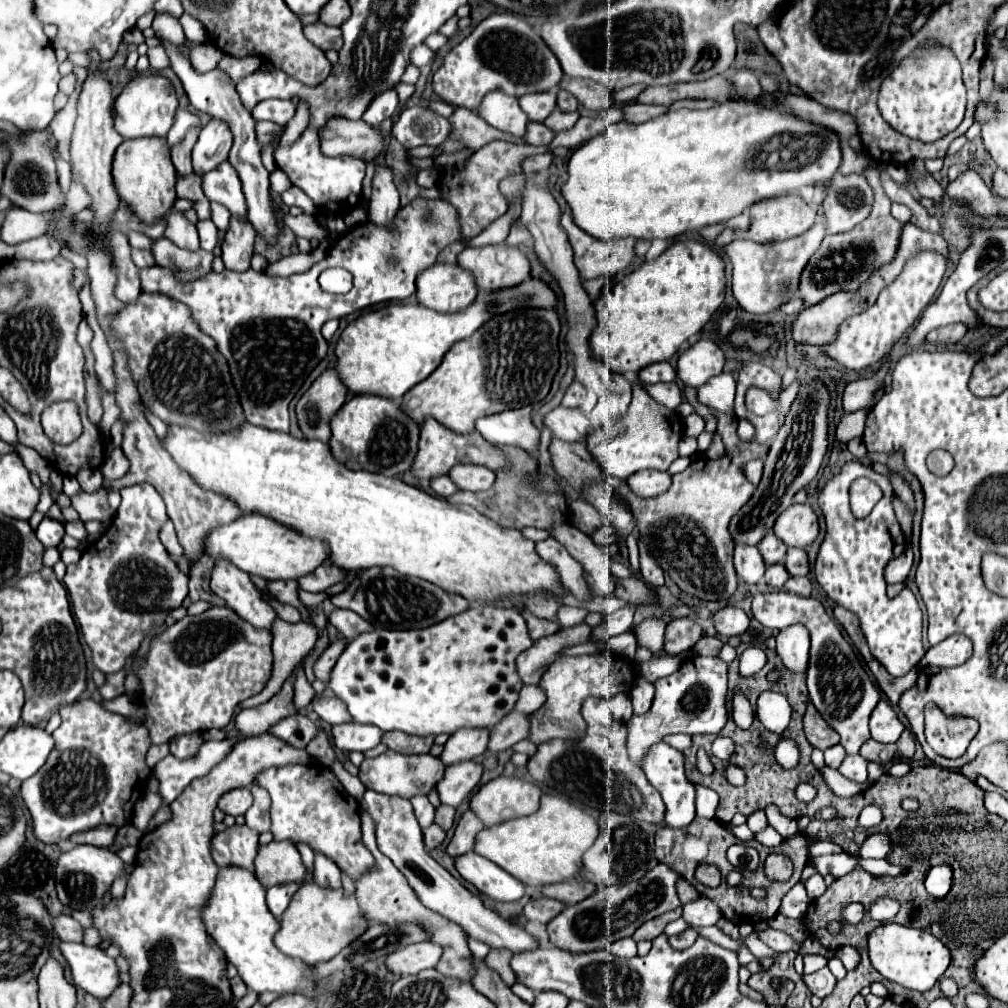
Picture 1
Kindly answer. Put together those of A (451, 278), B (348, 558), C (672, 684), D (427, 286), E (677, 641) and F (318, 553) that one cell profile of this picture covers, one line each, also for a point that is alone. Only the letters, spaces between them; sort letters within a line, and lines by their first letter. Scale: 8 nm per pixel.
A D
B
C
E
F

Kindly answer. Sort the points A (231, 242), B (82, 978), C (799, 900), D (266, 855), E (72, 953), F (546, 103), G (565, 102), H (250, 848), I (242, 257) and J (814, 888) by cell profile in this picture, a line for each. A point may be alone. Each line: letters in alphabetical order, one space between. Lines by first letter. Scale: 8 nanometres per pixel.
A I
B E
C
D
F
G
H
J

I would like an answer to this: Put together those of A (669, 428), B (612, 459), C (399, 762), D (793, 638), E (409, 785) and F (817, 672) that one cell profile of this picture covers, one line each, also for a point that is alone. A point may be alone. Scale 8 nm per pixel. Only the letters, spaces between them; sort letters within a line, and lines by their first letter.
A B
C E
D
F

